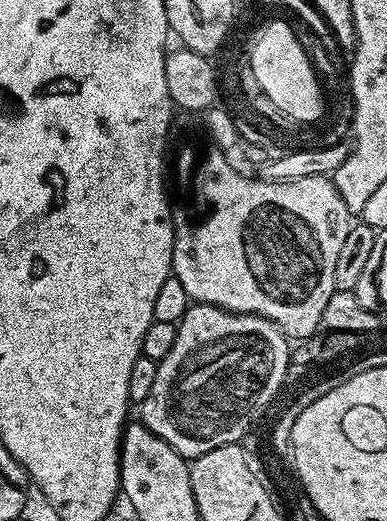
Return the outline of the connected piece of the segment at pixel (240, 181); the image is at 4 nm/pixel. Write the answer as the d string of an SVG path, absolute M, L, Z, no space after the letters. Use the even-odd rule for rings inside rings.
M210 146L202 154L197 169L191 180L191 192L193 199L197 202L197 216L190 223L178 222L173 228L173 269L171 272L174 280L181 282L181 287L190 295L193 303L210 303L212 307L221 307L224 311L233 311L237 315L261 315L269 319L276 327L281 329L286 337L293 341L308 338L309 335L318 334L323 317L323 308L327 301L331 301L336 285L335 267L339 256L339 249L346 240L351 226L351 213L339 197L339 189L335 189L332 178L327 175L312 175L311 177L299 177L299 181L279 181L278 179L262 179L254 177L248 179L240 175L235 168L229 164L229 159L220 147Z

